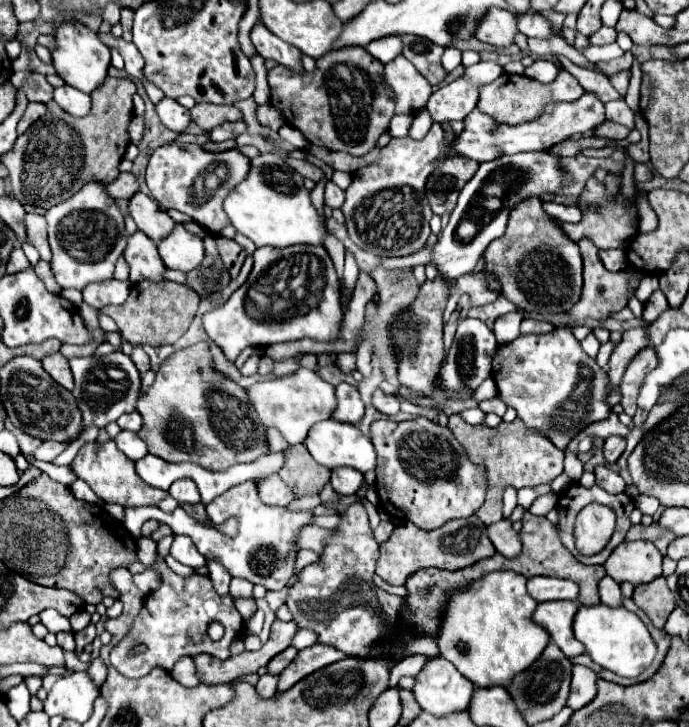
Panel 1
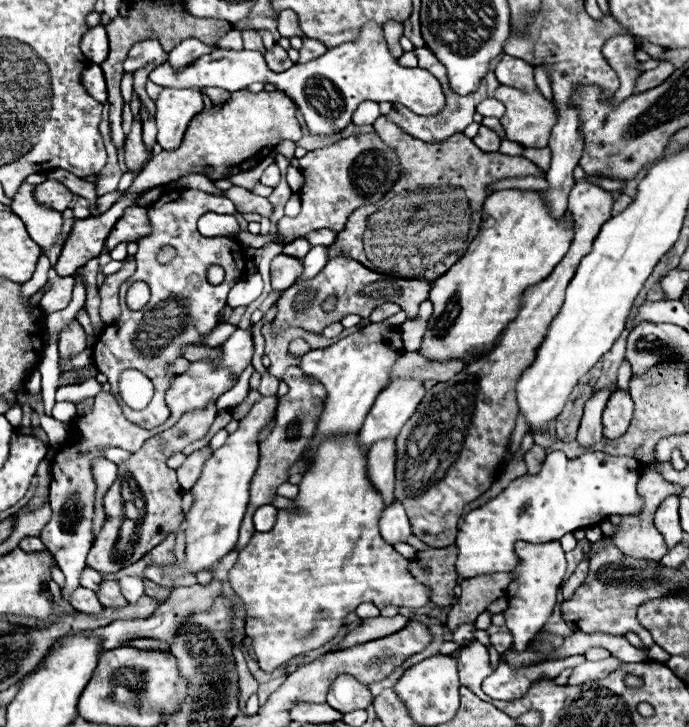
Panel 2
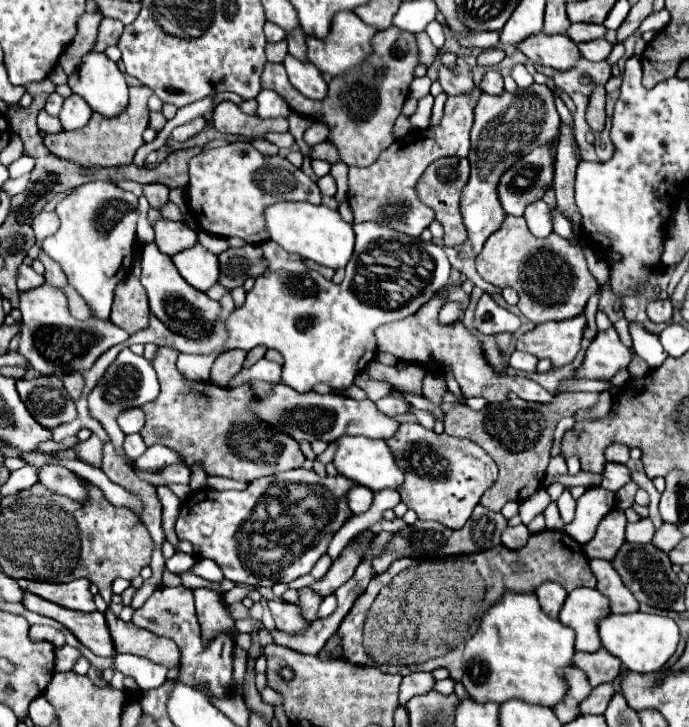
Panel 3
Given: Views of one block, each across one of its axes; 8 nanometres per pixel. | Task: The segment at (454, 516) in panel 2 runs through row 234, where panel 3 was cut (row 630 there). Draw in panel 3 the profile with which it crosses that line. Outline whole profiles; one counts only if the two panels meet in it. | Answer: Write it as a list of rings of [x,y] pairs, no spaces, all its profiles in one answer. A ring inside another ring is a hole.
[[[576,588],[568,594],[558,620],[576,632],[578,652],[600,650],[600,638],[596,622],[610,614],[610,602],[594,588]]]

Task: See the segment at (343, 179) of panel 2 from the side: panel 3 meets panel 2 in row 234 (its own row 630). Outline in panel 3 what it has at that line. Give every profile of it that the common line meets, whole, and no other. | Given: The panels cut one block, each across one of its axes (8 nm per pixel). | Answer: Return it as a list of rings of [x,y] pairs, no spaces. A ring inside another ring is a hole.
[[[268,600],[268,608],[274,616],[276,628],[282,632],[304,632],[308,628],[308,622],[302,618],[296,604],[288,604],[282,600]]]

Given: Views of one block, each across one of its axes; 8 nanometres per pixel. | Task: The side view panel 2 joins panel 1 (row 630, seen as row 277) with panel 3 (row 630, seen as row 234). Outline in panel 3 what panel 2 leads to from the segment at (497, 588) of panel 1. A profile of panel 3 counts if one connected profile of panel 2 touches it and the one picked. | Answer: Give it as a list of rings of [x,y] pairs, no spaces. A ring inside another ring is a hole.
[[[504,592],[504,596],[484,612],[478,632],[466,642],[464,676],[460,682],[476,702],[502,704],[506,700],[518,698],[528,704],[540,704],[552,708],[564,698],[566,692],[566,680],[558,676],[558,670],[570,666],[572,656],[574,656],[574,630],[560,624],[560,620],[552,620],[550,616],[546,616],[540,610],[534,592],[522,592],[522,594]]]

